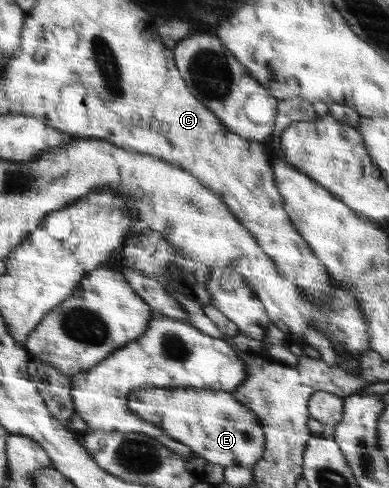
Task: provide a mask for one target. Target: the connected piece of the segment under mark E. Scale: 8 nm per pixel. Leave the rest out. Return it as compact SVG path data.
M192 387L140 388L129 394L132 412L148 424L163 427L168 436L190 446L197 456L222 467L252 468L263 457L266 435L263 426L247 406L228 391Z

